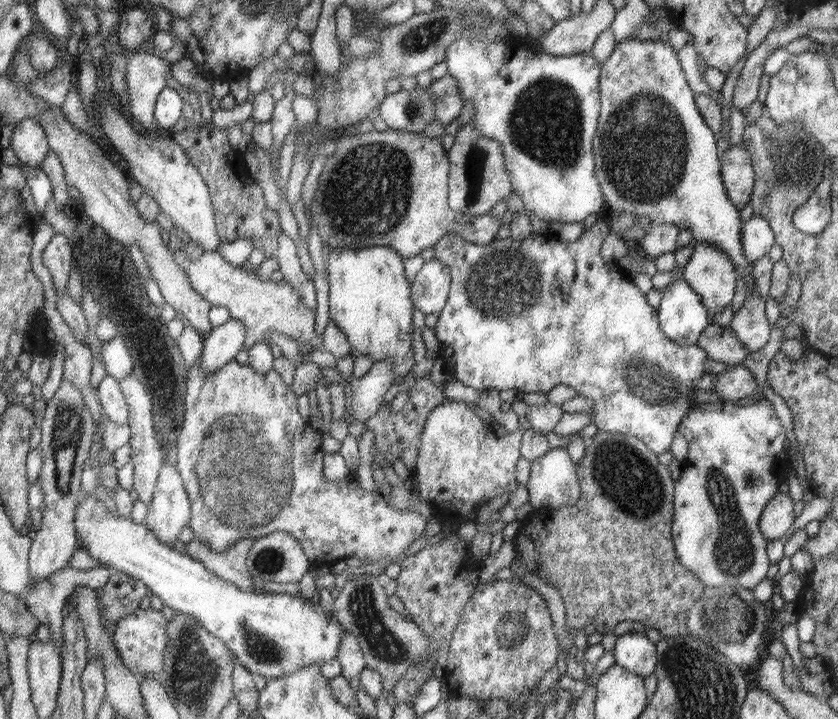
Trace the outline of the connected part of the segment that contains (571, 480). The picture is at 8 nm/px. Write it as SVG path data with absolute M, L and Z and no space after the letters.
M564 447L548 450L540 458L532 461L530 472L523 476L528 481L528 502L532 505L533 512L547 507L558 508L562 505L573 505L580 497L582 490L579 488L579 479L575 464Z

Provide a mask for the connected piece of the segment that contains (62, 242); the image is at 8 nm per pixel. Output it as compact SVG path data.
M54 233L44 249L42 260L52 275L56 295L66 293L66 283L68 283L69 279L68 270L70 270L70 260L72 260L70 240L64 238L61 233Z

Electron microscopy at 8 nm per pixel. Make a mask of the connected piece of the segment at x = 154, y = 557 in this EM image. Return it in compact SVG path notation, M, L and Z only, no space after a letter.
M85 494L84 499L80 501L80 505L76 507L76 519L74 519L75 528L77 531L77 537L79 540L80 548L88 550L90 556L102 564L110 564L112 569L116 569L120 572L126 572L128 576L141 580L153 594L156 594L163 604L169 606L175 612L183 612L183 614L192 616L197 623L199 623L204 629L206 629L211 635L214 635L217 639L220 639L229 649L232 654L236 657L236 660L251 673L254 674L254 685L261 692L266 686L267 679L277 679L280 676L286 676L302 667L306 667L310 664L318 663L322 661L324 664L333 658L338 658L338 651L341 650L342 644L342 633L344 629L340 624L338 624L336 618L332 615L326 615L326 612L319 604L319 606L314 606L309 602L308 599L292 596L286 593L258 593L256 591L248 592L238 588L238 585L232 584L230 581L224 580L222 577L218 577L217 573L214 573L202 564L202 561L194 560L194 557L188 556L186 553L180 553L176 551L172 546L162 543L162 540L158 539L154 531L150 531L150 528L146 527L144 522L136 524L132 521L131 517L121 517L120 515L112 515L108 513L106 509L106 504L96 498L96 496L91 496Z

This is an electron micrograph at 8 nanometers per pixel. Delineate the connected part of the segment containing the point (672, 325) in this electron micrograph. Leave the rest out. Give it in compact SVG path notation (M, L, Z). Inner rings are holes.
M682 277L674 279L661 291L658 320L665 336L678 346L697 345L712 322L701 295Z

